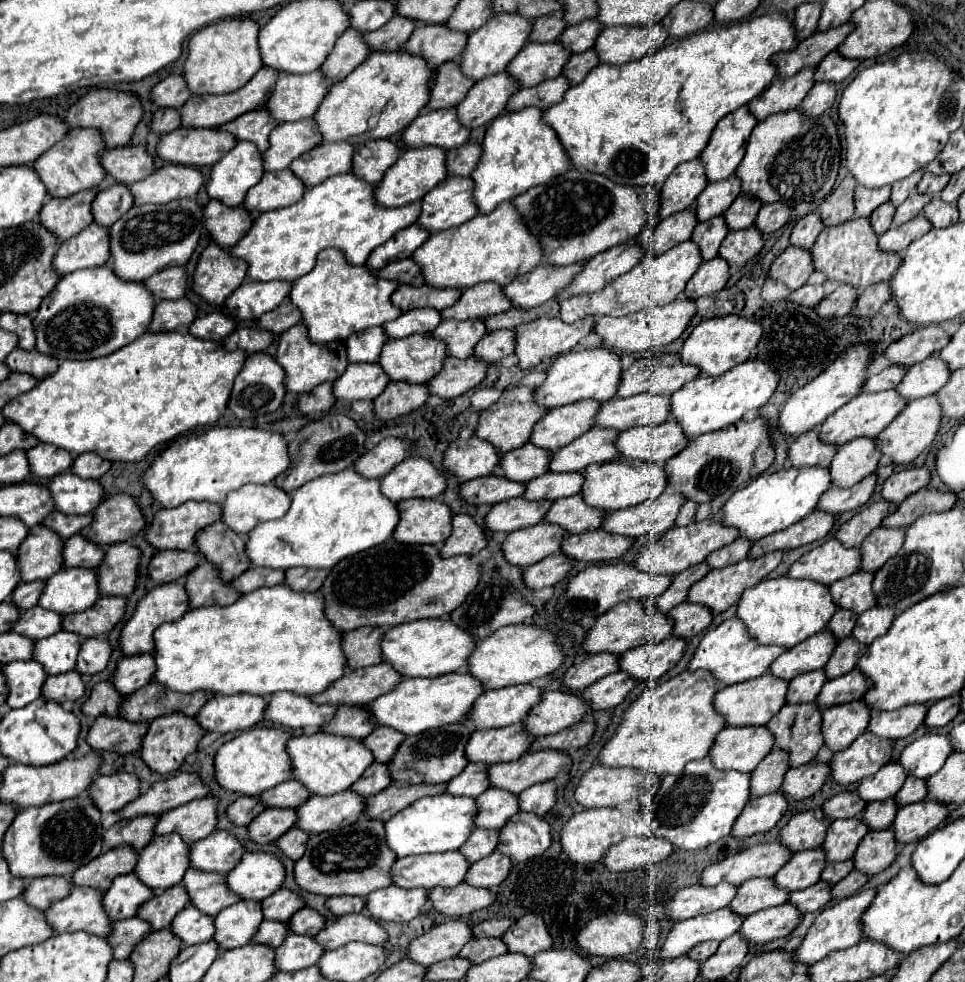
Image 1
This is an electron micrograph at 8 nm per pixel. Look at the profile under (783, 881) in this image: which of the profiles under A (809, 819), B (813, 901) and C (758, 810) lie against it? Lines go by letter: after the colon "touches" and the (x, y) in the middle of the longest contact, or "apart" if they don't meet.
A: touches (807, 849)
B: touches (806, 888)
C: apart

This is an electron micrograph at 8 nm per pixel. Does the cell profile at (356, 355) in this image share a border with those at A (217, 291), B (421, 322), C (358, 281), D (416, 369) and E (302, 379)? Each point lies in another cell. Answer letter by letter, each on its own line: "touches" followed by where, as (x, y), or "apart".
A: apart
B: touches (385, 332)
C: touches (363, 329)
D: touches (382, 349)
E: touches (346, 351)

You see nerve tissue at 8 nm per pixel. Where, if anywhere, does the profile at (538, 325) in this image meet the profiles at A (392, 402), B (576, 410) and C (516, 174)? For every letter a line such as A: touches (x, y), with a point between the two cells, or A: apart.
A: apart
B: apart
C: apart

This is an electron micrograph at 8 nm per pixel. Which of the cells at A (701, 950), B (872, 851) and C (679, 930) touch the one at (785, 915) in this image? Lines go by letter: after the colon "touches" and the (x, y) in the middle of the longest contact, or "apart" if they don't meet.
A: apart
B: apart
C: touches (741, 924)

